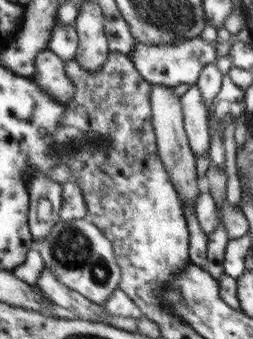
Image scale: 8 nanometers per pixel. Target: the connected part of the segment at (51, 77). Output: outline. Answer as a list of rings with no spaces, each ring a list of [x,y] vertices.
[[[52,50],[41,51],[34,58],[34,73],[31,77],[52,100],[66,105],[75,94],[75,87],[65,72],[65,62]]]

